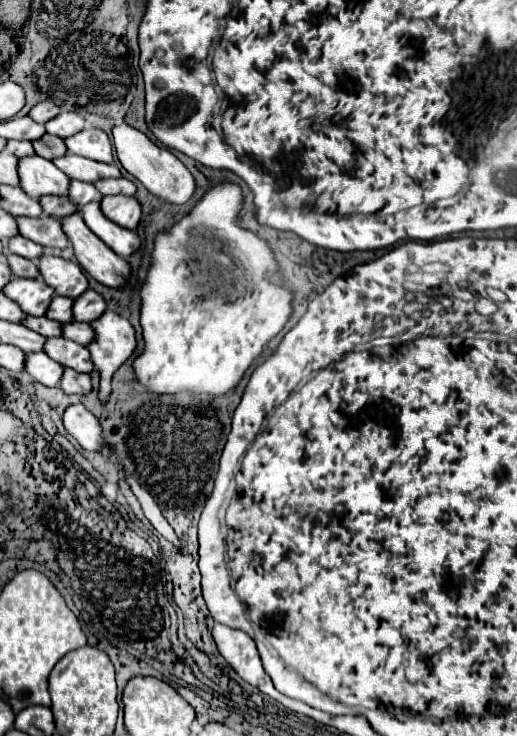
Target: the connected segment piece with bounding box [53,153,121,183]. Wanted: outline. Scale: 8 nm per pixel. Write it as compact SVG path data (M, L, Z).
M71 153L55 159L53 163L71 179L77 179L83 183L95 183L95 181L105 179L105 177L115 177L115 179L121 177L121 171L117 165L97 163L97 161L91 161L91 159L79 157L79 155L71 155Z

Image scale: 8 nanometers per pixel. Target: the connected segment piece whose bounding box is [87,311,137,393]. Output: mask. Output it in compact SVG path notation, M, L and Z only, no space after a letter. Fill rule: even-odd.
M105 311L91 323L91 327L95 329L97 339L87 349L91 351L91 359L101 373L101 391L105 393L109 391L111 375L133 355L137 335L133 325L113 311Z

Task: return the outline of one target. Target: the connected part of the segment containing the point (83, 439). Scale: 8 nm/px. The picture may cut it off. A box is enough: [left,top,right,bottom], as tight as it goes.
[63,403,105,451]

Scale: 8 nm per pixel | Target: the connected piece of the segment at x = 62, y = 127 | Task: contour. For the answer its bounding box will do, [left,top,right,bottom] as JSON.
[45,111,85,139]

